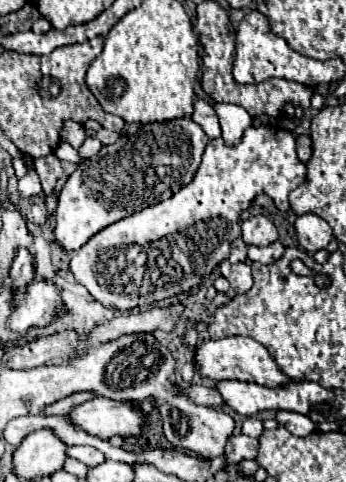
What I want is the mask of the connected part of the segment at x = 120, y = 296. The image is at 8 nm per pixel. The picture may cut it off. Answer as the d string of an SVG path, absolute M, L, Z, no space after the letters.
M264 125L248 127L242 135L242 141L232 147L226 145L222 137L212 139L204 151L194 179L186 187L182 187L170 199L128 215L126 219L104 227L98 231L98 235L92 235L70 259L70 269L78 283L82 283L104 307L128 311L176 297L196 285L202 285L202 279L208 279L212 269L228 257L230 243L240 237L240 213L246 211L260 193L266 193L280 211L288 211L290 191L294 191L304 181L306 165L298 159L294 135L286 129Z

